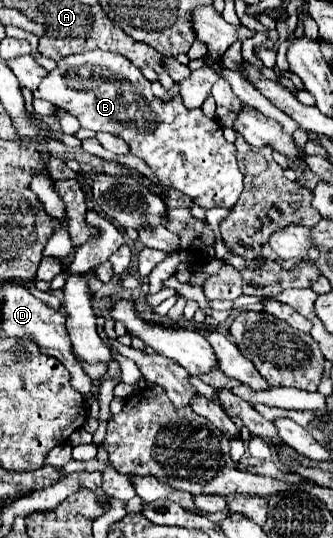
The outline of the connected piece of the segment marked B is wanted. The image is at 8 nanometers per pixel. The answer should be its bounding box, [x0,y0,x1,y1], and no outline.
[33,50,243,208]

